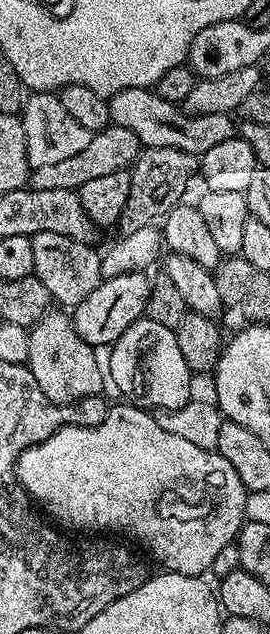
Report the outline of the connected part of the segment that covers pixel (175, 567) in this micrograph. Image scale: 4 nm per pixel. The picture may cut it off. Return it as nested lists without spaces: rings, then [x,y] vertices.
[[[131,403],[120,404],[124,405],[113,404],[109,408],[102,423],[65,425],[50,435],[50,439],[25,449],[16,464],[16,478],[29,498],[49,518],[57,517],[52,519],[61,526],[93,529],[96,535],[125,533],[138,544],[145,545],[164,564],[161,566],[167,572],[191,577],[207,574],[218,551],[233,544],[240,534],[240,527],[246,520],[248,490],[242,479],[238,479],[238,471],[234,471],[223,455],[194,447],[194,443],[182,439],[182,435],[170,435],[149,410]]]

